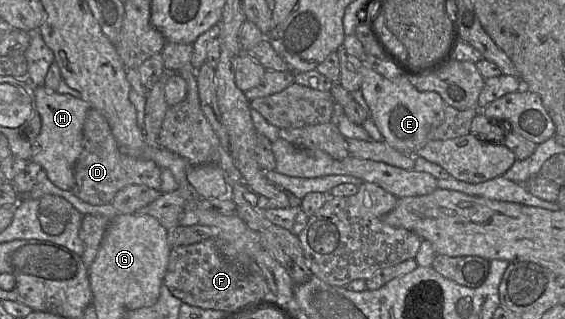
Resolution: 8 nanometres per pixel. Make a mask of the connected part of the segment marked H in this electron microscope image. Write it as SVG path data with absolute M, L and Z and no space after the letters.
M44 86L34 88L35 101L41 119L41 131L31 160L46 170L48 178L59 188L71 191L75 184L74 166L83 147L83 126L91 105L70 94L48 91Z

